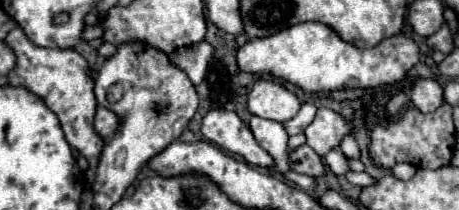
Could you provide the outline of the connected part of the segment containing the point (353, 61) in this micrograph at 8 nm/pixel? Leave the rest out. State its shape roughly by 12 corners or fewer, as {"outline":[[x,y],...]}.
{"outline":[[301,22],[237,52],[241,72],[305,92],[393,84],[417,44],[391,36],[355,48]]}

